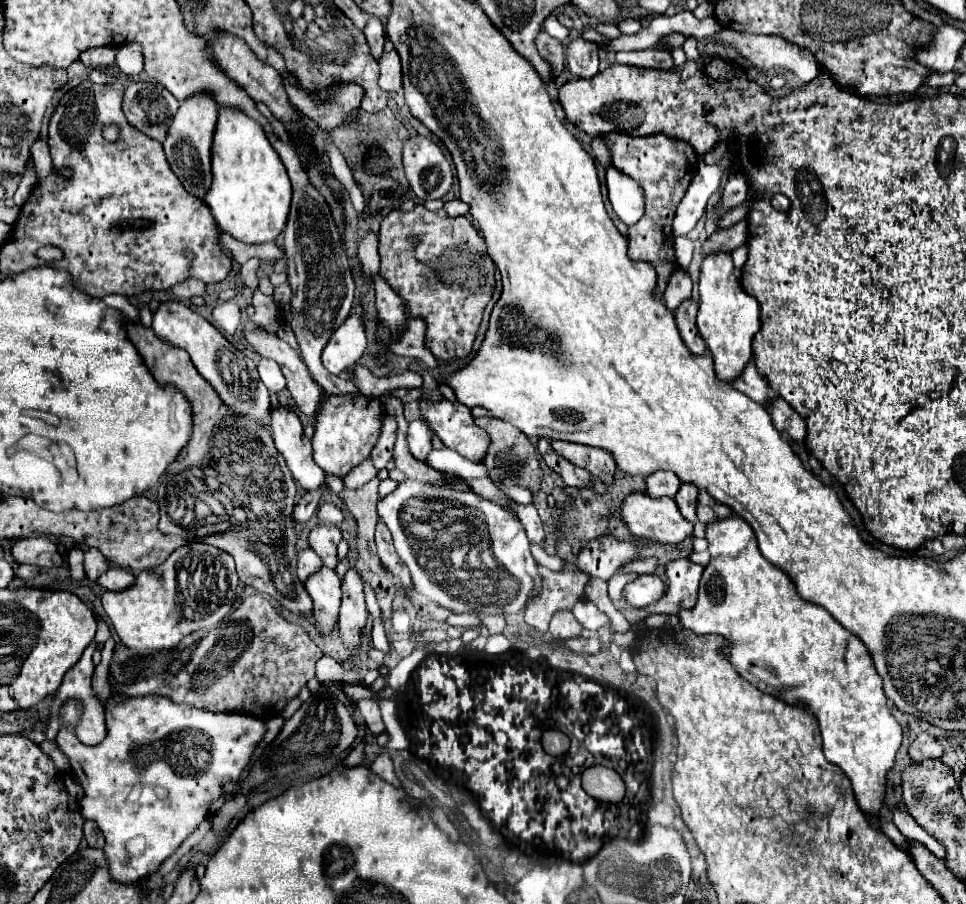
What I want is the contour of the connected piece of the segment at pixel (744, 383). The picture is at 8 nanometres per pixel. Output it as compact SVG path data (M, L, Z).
M755 362L747 364L747 370L743 370L743 376L739 376L739 380L735 380L733 384L739 392L747 394L751 400L763 404L765 408L769 408L769 400L771 400L771 390L769 384L765 382L765 378L757 372Z

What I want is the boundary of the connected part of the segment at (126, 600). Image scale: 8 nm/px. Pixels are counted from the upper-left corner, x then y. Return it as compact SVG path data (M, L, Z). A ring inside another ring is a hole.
M191 542L175 550L163 562L163 576L145 570L137 582L123 592L105 592L101 604L113 628L131 650L139 652L167 652L201 628L199 622L219 622L225 616L223 608L233 608L239 594L239 578L233 558L209 544ZM219 602L225 602L219 604Z

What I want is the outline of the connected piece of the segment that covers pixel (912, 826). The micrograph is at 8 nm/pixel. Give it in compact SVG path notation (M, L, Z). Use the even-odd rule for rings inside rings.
M895 808L895 810L891 810L891 818L893 818L893 822L895 822L895 826L901 830L901 834L903 836L913 836L913 840L917 840L917 842L921 842L925 848L929 848L929 852L935 852L935 856L943 862L945 860L945 850L943 850L943 846L933 838L933 836L929 836L927 832L923 832L923 828L919 826L919 824L915 824L915 820L907 814L907 812L903 812L901 808Z

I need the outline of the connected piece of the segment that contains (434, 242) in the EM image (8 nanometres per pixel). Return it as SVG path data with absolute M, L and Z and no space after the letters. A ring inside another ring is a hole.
M417 204L411 212L393 210L381 222L379 256L379 274L393 290L397 290L401 298L407 300L407 312L411 316L423 316L427 320L425 346L433 352L433 356L439 360L469 356L477 330L481 326L483 310L489 304L495 288L495 262L491 260L485 240L473 226L473 222L467 216L451 218L445 210L429 212L423 208L423 204ZM411 236L415 236L419 242L411 244Z

